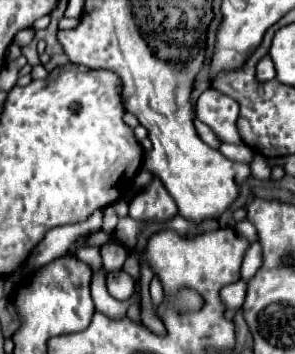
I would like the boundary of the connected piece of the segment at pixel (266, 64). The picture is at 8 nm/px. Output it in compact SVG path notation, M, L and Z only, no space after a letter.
M265 56L265 58L261 58L259 64L257 64L257 80L267 82L267 80L273 80L273 78L275 78L273 60L271 60L271 56Z

